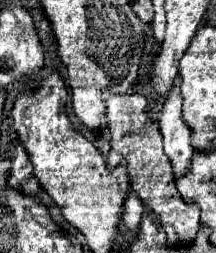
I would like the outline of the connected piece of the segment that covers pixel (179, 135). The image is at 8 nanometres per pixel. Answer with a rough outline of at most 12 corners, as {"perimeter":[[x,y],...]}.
{"perimeter":[[173,85],[159,129],[165,155],[179,179],[191,167],[191,129],[181,117],[181,93]]}

